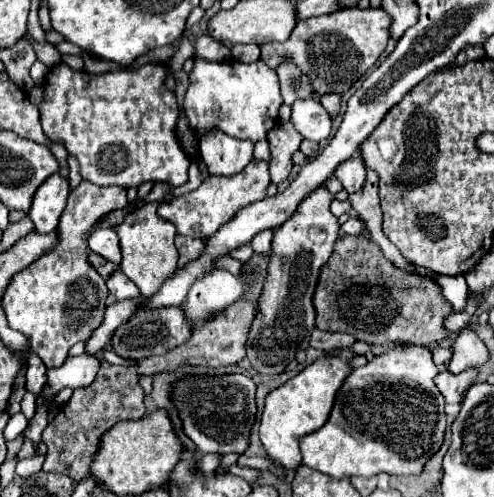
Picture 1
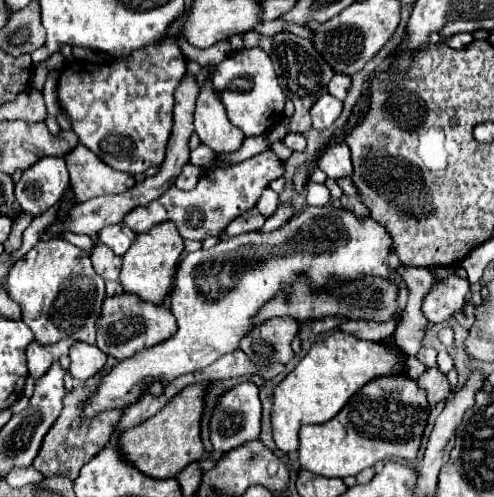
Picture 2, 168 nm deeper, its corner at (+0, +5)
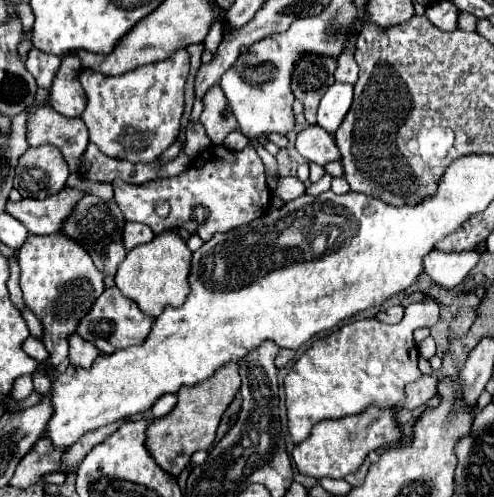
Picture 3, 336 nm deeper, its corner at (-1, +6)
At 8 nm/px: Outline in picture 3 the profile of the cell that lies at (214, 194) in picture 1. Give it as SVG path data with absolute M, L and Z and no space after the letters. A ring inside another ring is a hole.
M251 145L239 153L227 147L209 147L177 177L155 179L143 185L129 185L117 179L113 181L113 189L115 203L125 221L149 225L155 235L165 229L183 227L203 241L209 241L215 233L227 233L255 221L255 217L261 217L271 205L271 191L265 185L265 167Z

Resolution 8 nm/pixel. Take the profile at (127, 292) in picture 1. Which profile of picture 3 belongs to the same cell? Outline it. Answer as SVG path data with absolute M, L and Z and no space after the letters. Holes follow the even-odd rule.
M85 193L85 197L79 201L77 209L73 211L73 215L67 219L63 233L75 241L79 241L87 253L91 253L95 267L103 273L103 275L115 275L119 263L125 259L127 251L123 249L121 243L121 229L123 229L123 215L119 211L119 207L115 205L115 201L103 201L91 193Z

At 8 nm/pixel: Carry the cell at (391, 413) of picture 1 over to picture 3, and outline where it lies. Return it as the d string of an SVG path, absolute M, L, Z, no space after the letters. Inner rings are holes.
M373 405L355 415L317 423L311 429L311 435L293 449L291 455L293 455L295 467L299 469L299 473L315 477L315 479L321 479L321 477L343 479L345 475L355 473L371 451L405 443L401 423L395 419L397 411L399 411L399 407L379 409L377 405Z

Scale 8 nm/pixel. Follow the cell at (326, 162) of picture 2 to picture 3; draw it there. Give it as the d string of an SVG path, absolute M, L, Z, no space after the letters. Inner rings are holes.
M309 125L297 135L297 151L321 167L331 161L339 161L339 149L335 149L333 135L329 135L319 125Z

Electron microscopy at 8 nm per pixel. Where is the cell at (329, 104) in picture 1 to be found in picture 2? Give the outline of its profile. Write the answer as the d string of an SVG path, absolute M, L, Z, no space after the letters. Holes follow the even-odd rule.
M336 74L332 80L330 80L330 94L334 94L338 100L344 100L348 96L348 88L350 88L350 82L352 78L348 74Z

